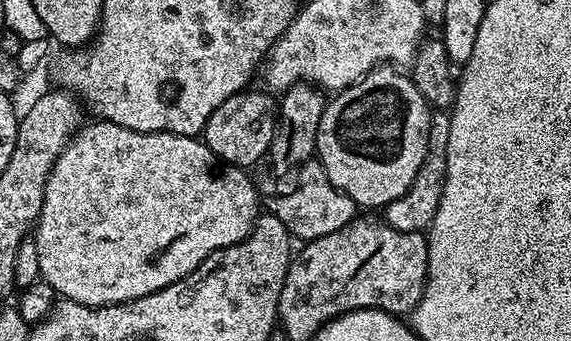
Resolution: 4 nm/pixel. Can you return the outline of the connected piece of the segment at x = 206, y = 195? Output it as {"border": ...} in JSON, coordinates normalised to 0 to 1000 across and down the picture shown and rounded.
{"border":[[[166,352],[161,361],[161,370],[152,364],[140,378],[93,481],[79,540],[79,587],[72,598],[68,645],[58,666],[68,812],[81,836],[91,839],[98,865],[109,868],[121,886],[140,886],[163,900],[205,897],[212,886],[231,886],[331,809],[331,798],[347,786],[373,739],[401,727],[440,689],[457,628],[457,569],[454,581],[438,516],[433,513],[438,507],[427,490],[405,487],[392,475],[347,402],[331,393],[240,387],[179,352]]]}

